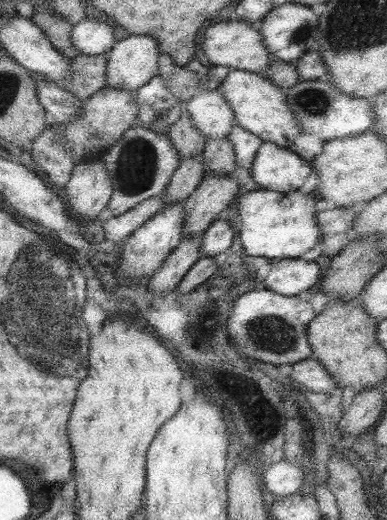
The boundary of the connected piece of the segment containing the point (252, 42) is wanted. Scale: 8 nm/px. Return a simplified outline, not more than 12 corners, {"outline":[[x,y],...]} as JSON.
{"outline":[[213,23],[197,40],[208,62],[259,73],[269,51],[257,25]]}

